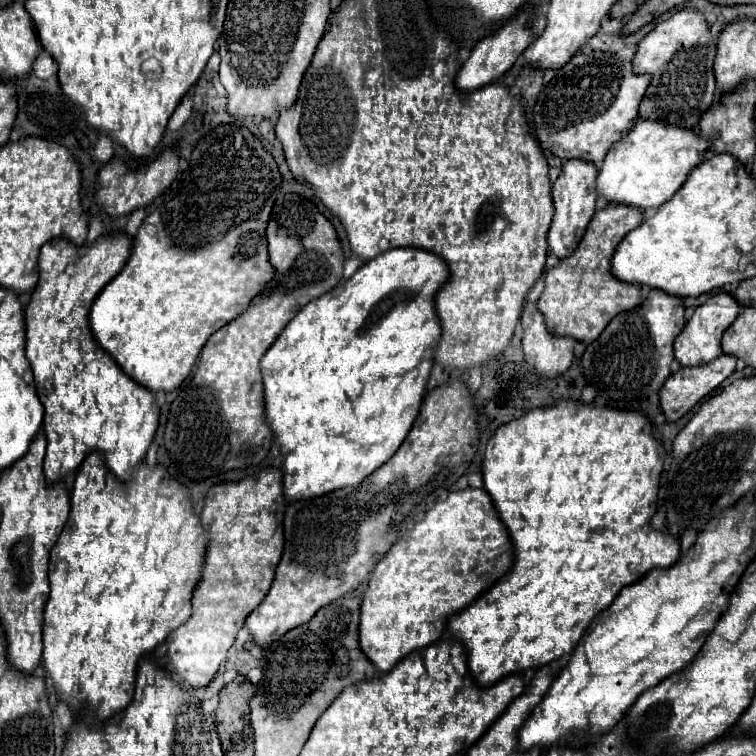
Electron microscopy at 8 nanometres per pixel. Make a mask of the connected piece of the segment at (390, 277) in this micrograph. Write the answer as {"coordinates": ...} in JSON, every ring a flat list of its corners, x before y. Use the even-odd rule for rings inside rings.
{"coordinates":[[392,248,384,254,372,258,368,264,362,264,360,270,348,280,342,280,338,286,334,286,324,296,308,302,280,332,280,336,274,340,274,344,266,350,266,354,260,360,260,372,264,382,264,416,266,422,274,434,274,442,280,448,282,454,282,484,284,484,284,496,288,500,304,500,304,498,318,498,332,490,340,490,346,486,360,486,374,470,378,470,392,454,400,448,402,440,406,438,412,422,418,416,420,402,424,396,426,380,430,376,432,368,432,354,440,340,440,322,434,312,434,294,446,282,448,268,444,260,436,254,428,254,426,250,416,248]]}

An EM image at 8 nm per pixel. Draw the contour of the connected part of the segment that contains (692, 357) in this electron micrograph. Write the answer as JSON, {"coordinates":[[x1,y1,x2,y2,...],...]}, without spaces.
{"coordinates":[[726,292,714,294,706,304,698,306,692,318,686,322,680,336,674,340,674,358,678,360,678,364,680,366,702,366,718,358,718,354,722,354,720,338,724,330,736,320,738,312,740,312,740,304]]}

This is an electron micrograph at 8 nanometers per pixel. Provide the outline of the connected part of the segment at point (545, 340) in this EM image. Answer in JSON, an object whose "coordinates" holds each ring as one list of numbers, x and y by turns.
{"coordinates":[[526,304,522,312,522,350,524,362,540,374,540,378,558,378,572,364,572,338,556,338,548,334,544,326,544,316,538,312,536,304]]}

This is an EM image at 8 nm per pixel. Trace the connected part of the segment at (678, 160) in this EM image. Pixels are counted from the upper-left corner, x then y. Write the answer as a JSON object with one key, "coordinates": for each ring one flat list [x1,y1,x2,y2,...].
{"coordinates":[[638,122,616,142,598,170,596,194,604,196,608,204,624,204,638,210,656,210,682,186,692,166,704,158,708,142,698,132,682,126,666,126,662,122]]}

